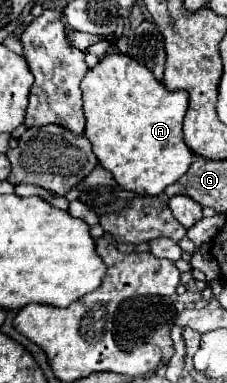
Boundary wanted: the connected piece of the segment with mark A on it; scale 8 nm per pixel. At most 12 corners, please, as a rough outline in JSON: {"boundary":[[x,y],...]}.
{"boundary":[[106,54],[86,136],[116,182],[158,196],[194,158],[184,90]]}

